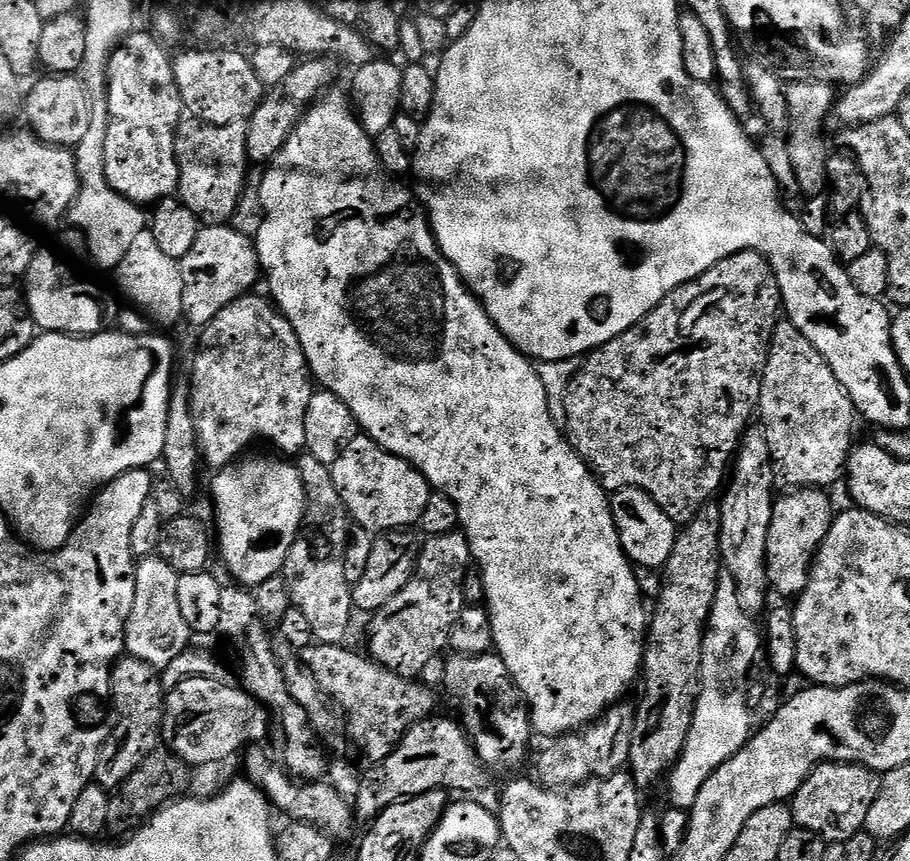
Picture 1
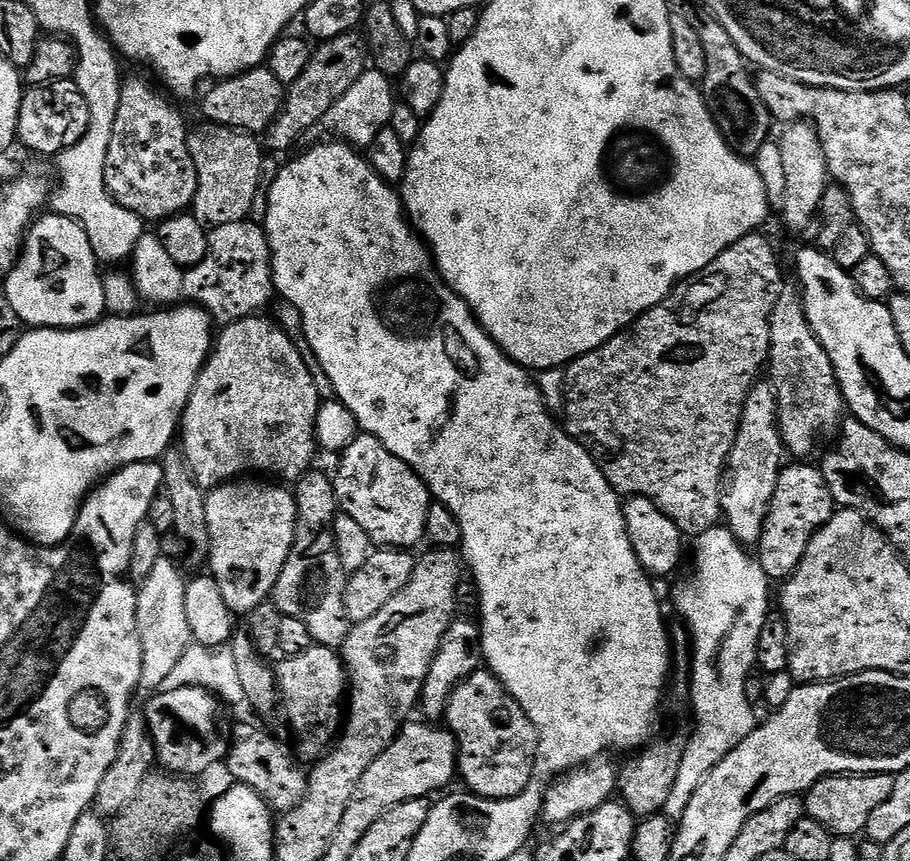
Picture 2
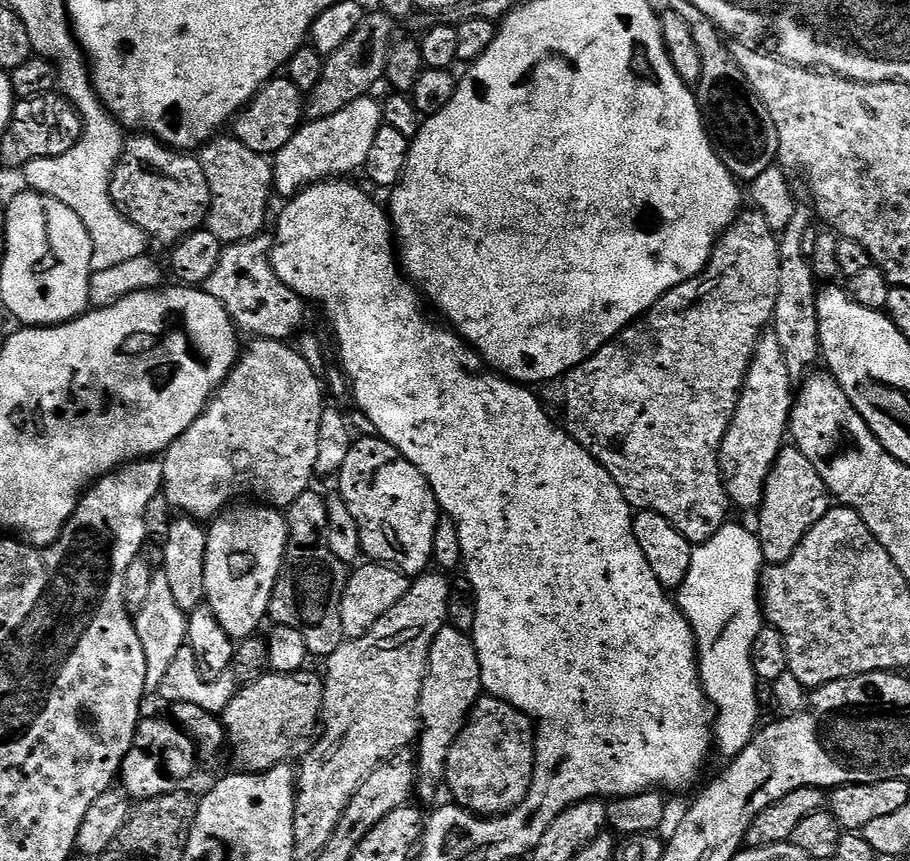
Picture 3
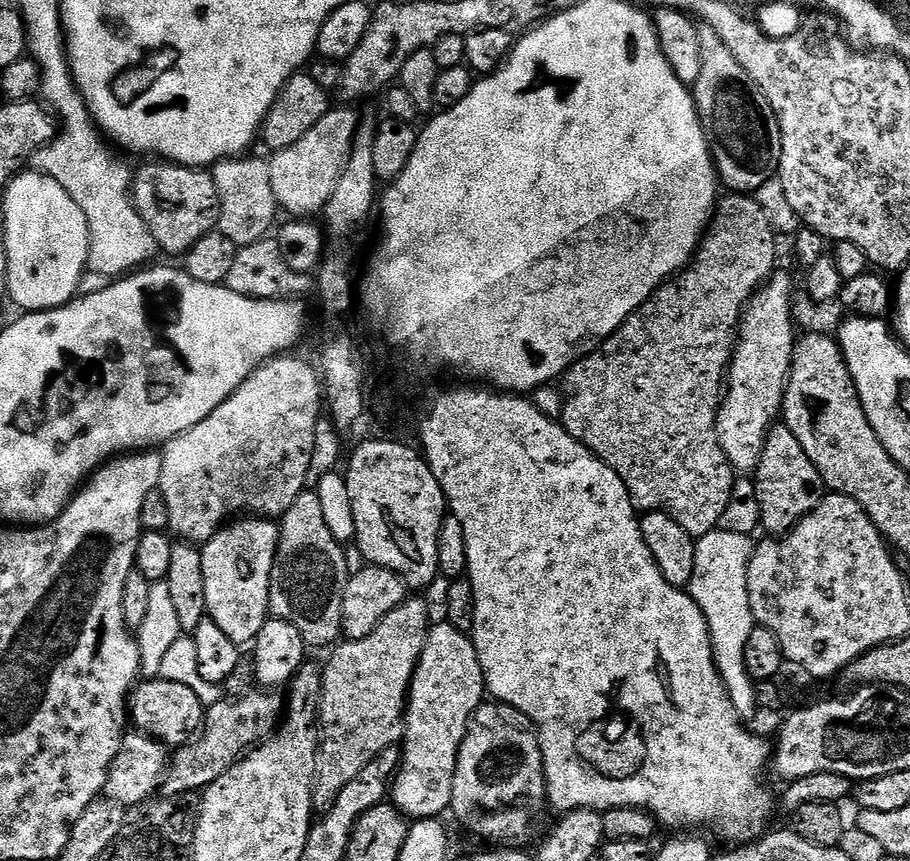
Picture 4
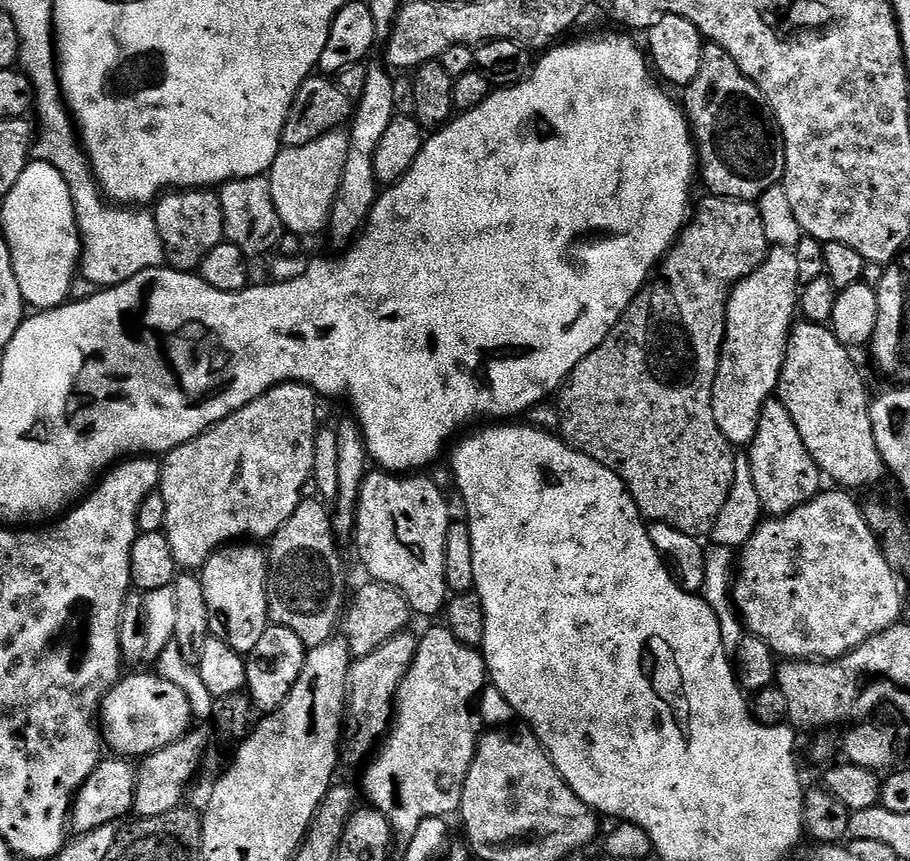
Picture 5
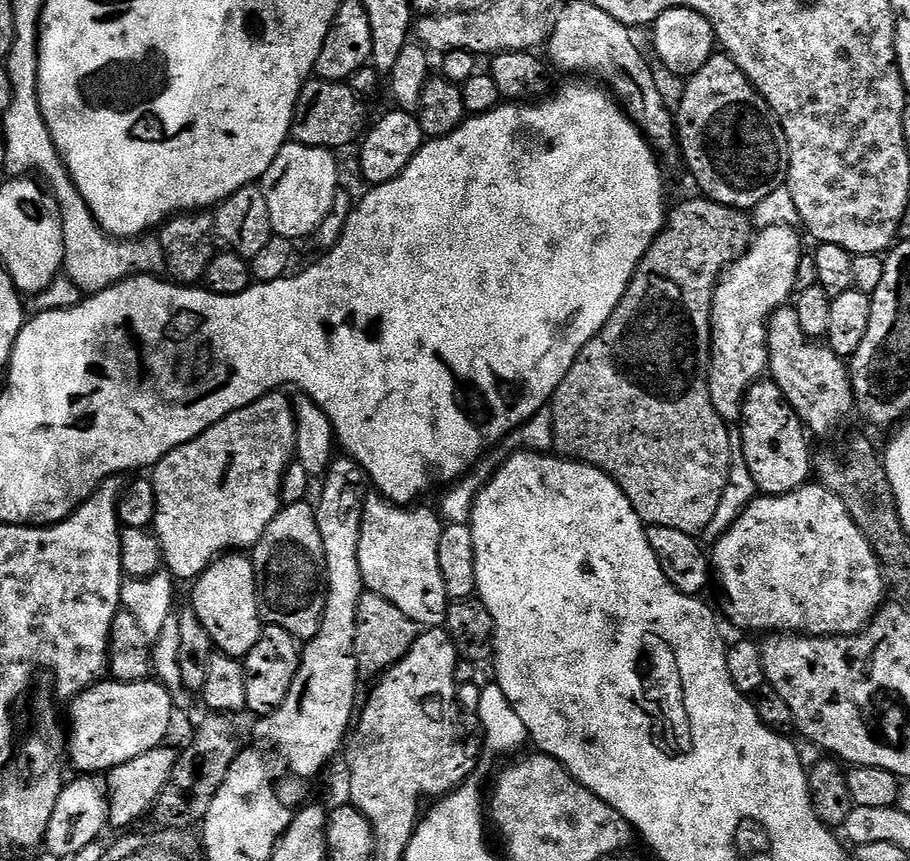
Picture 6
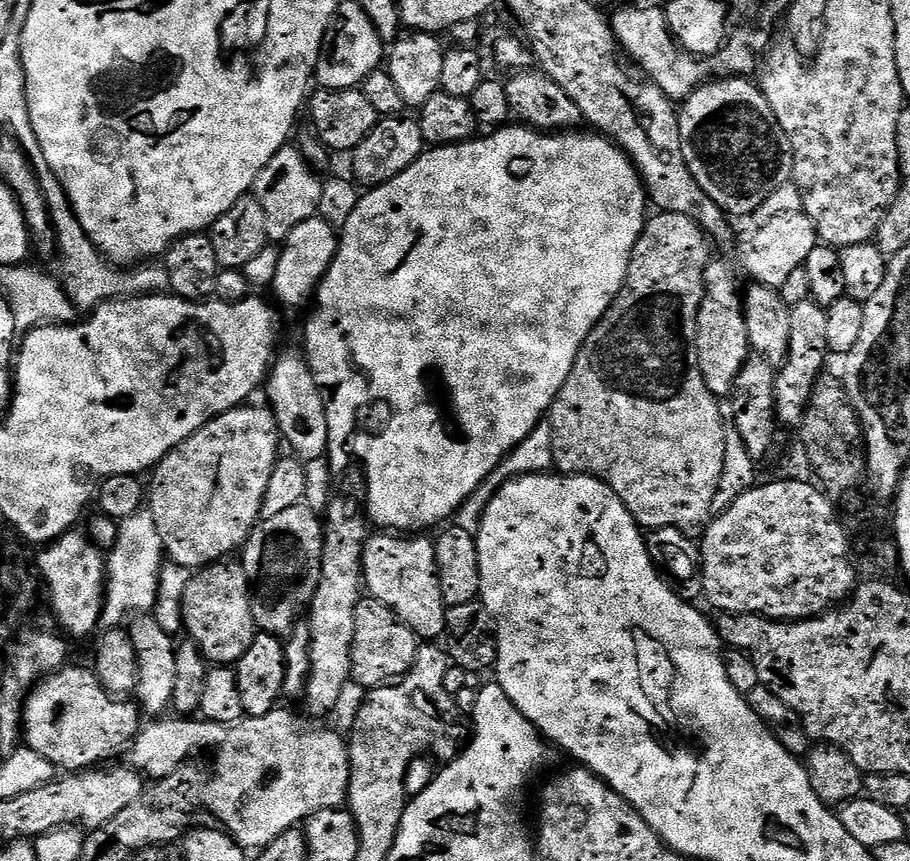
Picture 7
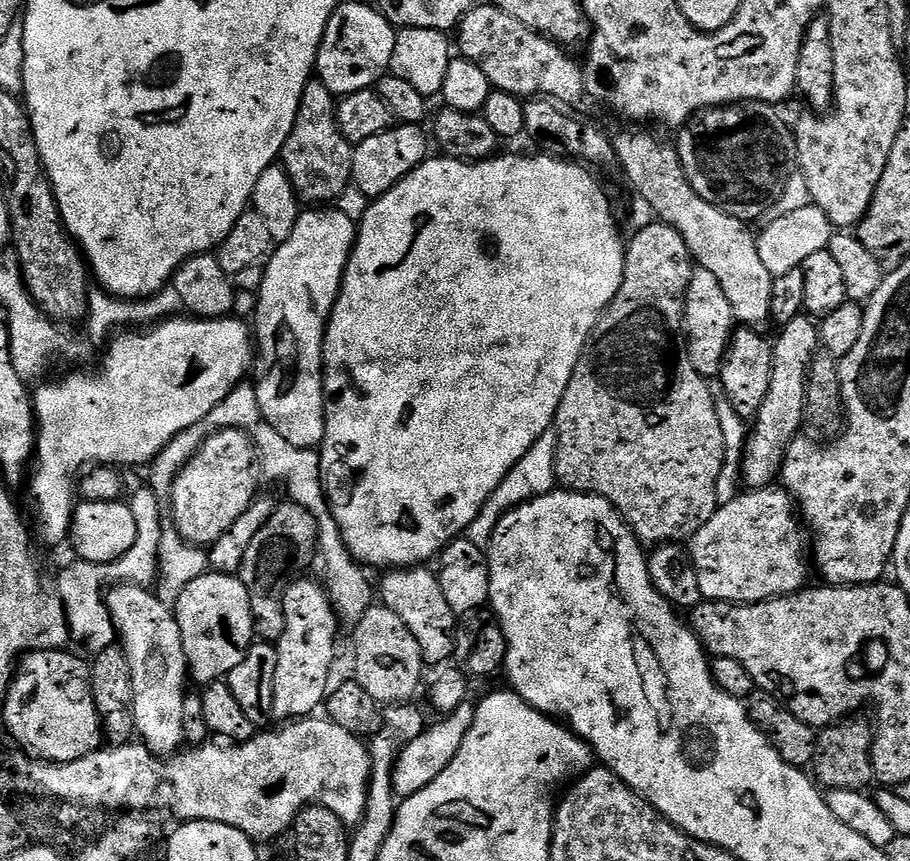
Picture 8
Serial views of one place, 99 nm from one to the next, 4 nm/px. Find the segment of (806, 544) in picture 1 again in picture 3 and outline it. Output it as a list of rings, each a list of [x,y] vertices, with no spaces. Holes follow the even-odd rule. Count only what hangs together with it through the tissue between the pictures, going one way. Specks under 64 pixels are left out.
[[[795,446],[781,448],[764,483],[764,497],[758,509],[758,535],[768,564],[780,564],[790,558],[798,542],[802,542],[804,535],[828,513],[830,500],[827,499],[822,478],[818,470],[814,470],[810,458]]]

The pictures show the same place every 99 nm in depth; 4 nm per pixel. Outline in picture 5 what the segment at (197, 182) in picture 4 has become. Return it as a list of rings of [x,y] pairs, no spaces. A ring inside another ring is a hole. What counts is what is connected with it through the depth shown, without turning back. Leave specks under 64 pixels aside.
[[[207,188],[169,191],[155,201],[154,215],[158,234],[162,238],[167,267],[176,268],[179,272],[195,273],[200,267],[202,258],[210,250],[214,250],[214,246],[225,243],[219,191]]]

